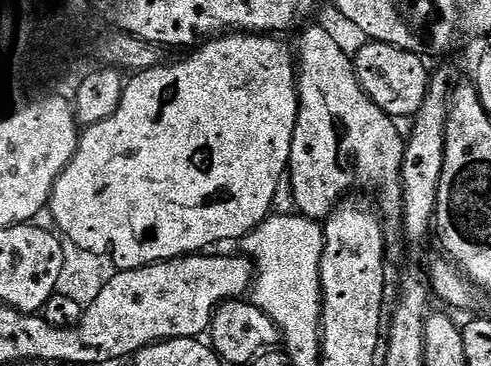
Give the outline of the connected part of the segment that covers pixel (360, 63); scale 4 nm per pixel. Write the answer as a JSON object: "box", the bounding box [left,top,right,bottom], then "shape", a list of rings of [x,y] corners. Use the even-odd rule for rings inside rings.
{"box":[353,42,432,121],"shape":[[[363,42],[358,52],[353,52],[354,72],[362,86],[362,92],[384,113],[395,121],[409,120],[424,105],[424,97],[430,88],[432,71],[426,68],[421,55],[400,49],[391,43]]]}

